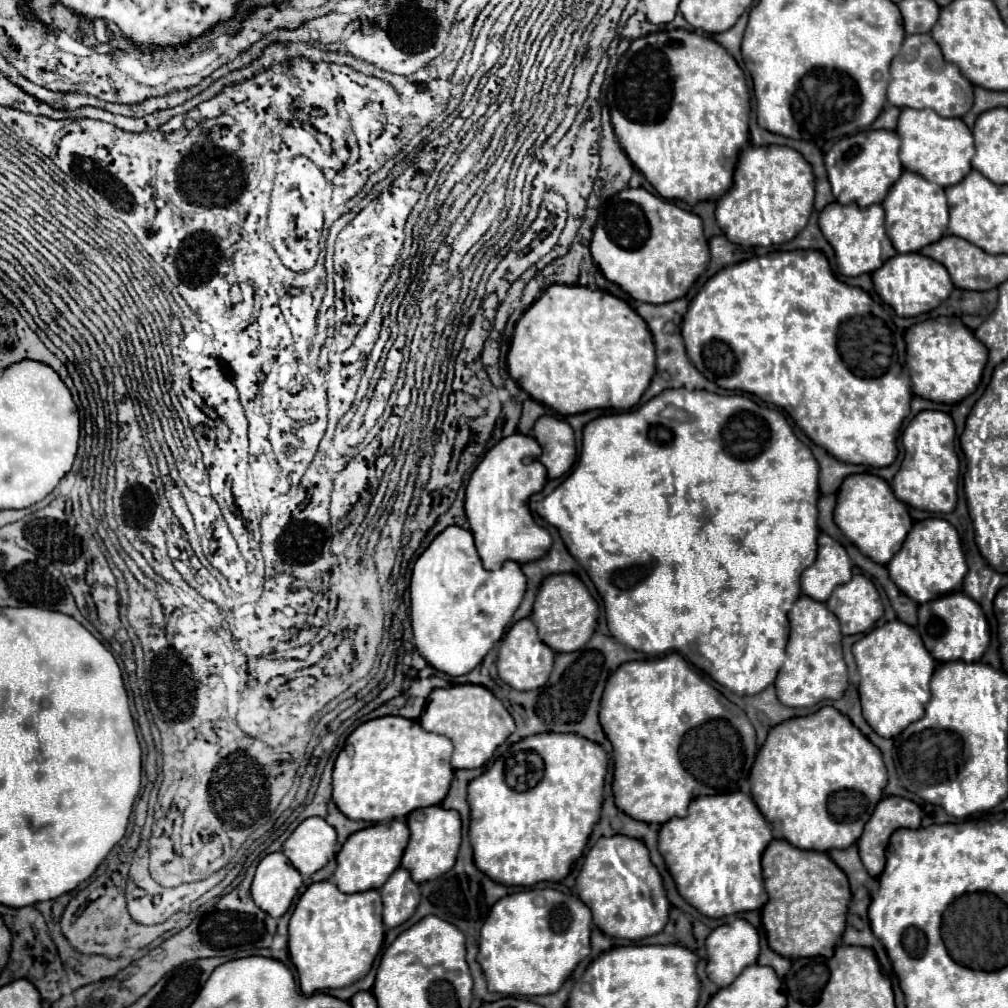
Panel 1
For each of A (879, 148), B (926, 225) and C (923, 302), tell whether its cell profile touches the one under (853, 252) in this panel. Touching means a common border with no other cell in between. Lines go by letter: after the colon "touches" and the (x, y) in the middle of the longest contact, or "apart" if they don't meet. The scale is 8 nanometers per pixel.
A: touches (857, 205)
B: touches (885, 230)
C: touches (883, 263)

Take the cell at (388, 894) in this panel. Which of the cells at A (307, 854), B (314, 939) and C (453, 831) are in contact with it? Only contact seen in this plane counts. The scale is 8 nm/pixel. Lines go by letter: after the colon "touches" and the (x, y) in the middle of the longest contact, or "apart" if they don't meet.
A: apart
B: touches (382, 910)
C: touches (409, 875)

